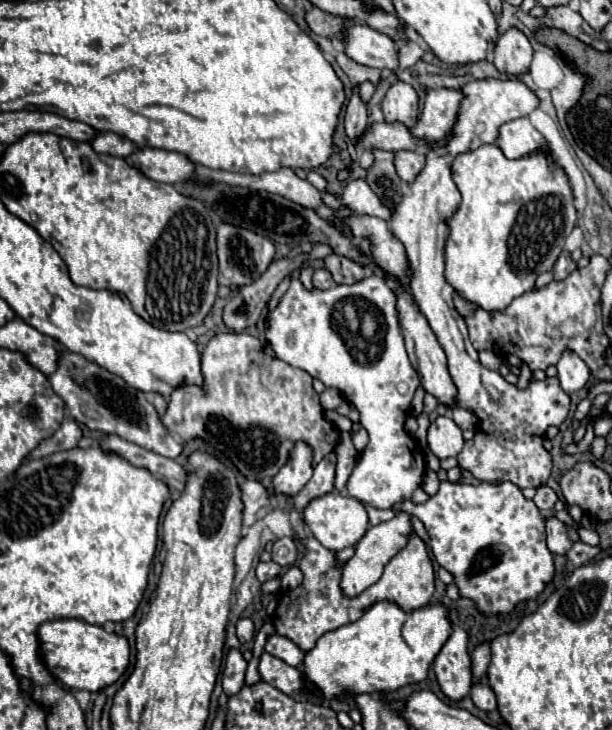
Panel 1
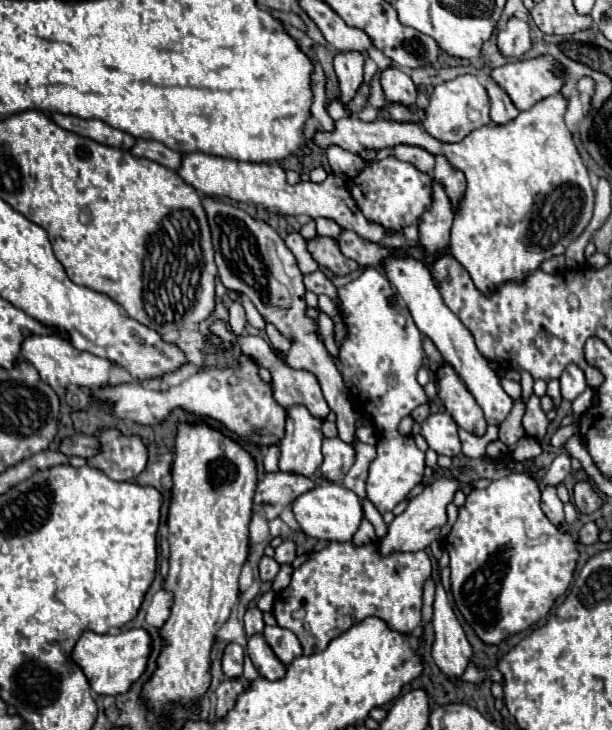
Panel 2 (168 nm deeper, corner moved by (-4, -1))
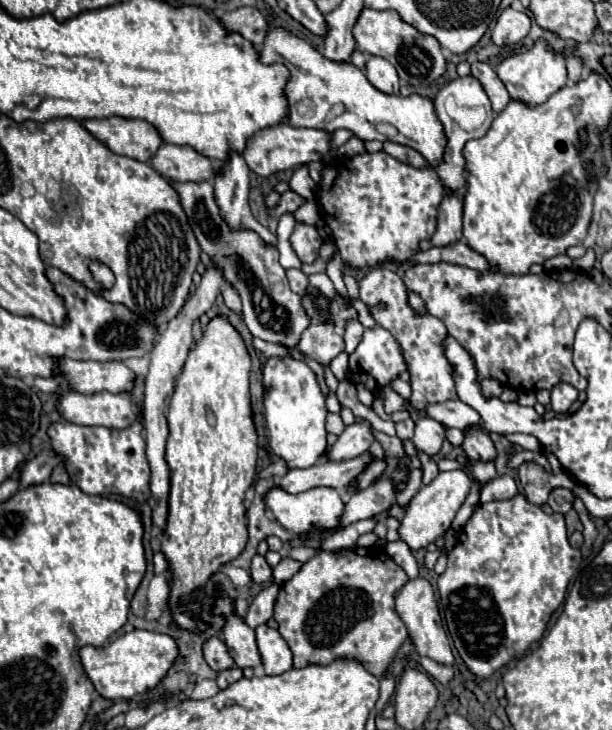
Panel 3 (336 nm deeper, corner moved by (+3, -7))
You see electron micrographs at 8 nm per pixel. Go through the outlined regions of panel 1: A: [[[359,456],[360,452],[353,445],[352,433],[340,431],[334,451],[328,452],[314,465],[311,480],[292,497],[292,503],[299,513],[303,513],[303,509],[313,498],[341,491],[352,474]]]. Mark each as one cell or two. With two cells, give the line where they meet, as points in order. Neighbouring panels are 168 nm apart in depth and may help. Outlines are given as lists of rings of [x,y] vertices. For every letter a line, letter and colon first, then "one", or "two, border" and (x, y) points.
A: two, border (334, 451), (336, 454), (334, 471), (334, 487), (336, 490)

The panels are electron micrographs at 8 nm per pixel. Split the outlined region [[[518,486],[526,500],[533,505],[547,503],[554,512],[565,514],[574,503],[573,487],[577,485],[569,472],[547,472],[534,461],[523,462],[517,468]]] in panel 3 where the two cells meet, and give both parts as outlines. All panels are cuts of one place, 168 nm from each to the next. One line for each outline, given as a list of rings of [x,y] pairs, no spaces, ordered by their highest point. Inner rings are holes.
[[[534,461],[523,462],[515,473],[517,473],[520,491],[526,496],[526,500],[538,506],[547,503],[553,489],[571,490],[577,485],[569,472],[559,474],[547,472]]]
[[[557,488],[550,492],[547,504],[554,512],[565,514],[572,509],[574,503],[573,491],[567,488]]]

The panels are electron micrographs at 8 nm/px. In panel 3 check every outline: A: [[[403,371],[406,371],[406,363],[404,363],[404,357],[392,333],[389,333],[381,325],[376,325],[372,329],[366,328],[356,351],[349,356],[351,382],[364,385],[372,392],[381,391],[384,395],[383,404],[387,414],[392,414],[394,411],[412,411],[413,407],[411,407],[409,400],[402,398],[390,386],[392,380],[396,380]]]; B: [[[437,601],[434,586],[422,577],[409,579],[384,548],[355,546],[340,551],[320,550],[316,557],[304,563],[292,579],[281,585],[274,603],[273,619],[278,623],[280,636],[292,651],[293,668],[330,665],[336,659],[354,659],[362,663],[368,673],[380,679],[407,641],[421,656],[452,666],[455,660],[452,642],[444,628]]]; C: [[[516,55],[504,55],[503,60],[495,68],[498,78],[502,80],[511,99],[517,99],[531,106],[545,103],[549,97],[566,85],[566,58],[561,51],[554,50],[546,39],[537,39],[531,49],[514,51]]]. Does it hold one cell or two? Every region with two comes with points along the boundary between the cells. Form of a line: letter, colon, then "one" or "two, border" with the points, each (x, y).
A: one
B: two, border (408, 577), (407, 581), (394, 594), (395, 612), (407, 631), (408, 640)
C: one

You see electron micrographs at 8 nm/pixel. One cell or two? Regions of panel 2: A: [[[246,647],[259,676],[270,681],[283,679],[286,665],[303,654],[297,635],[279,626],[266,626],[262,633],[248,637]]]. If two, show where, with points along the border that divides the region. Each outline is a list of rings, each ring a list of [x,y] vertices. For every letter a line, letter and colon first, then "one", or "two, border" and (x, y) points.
A: two, border (262, 633), (261, 635), (265, 642), (285, 666)

